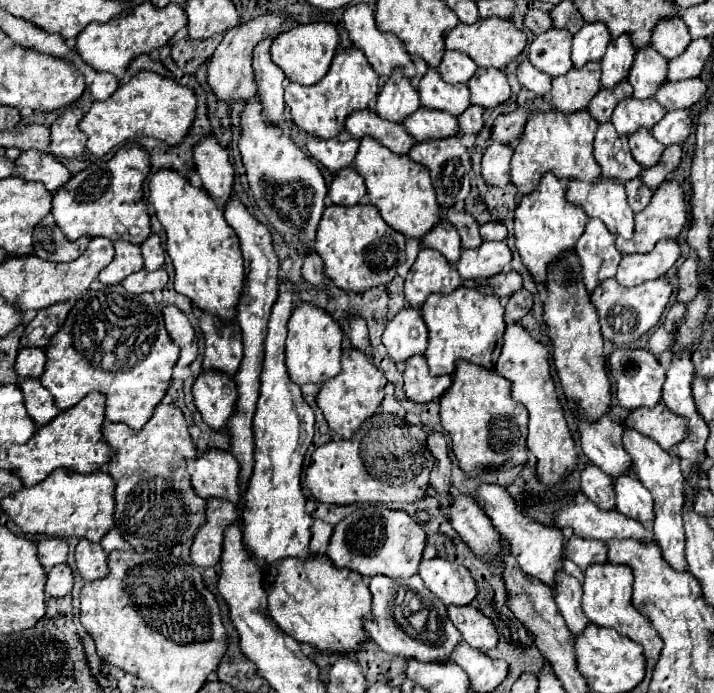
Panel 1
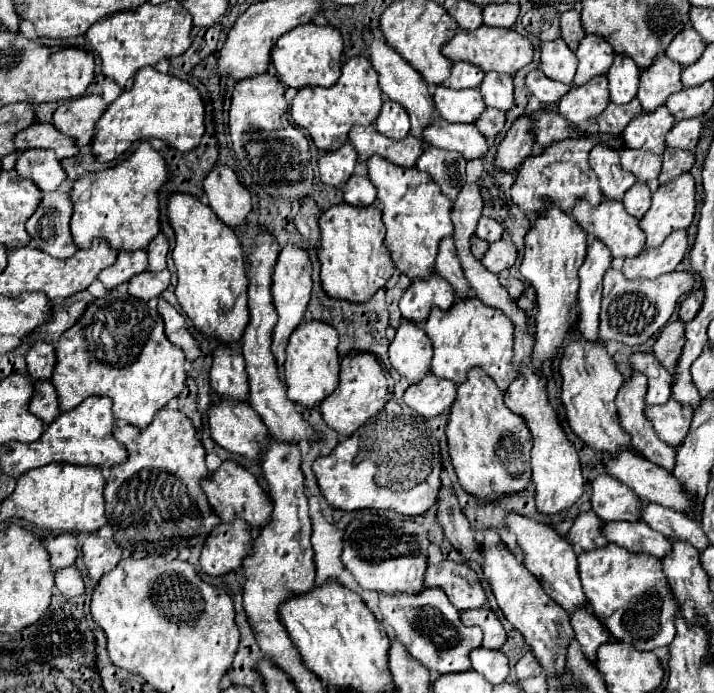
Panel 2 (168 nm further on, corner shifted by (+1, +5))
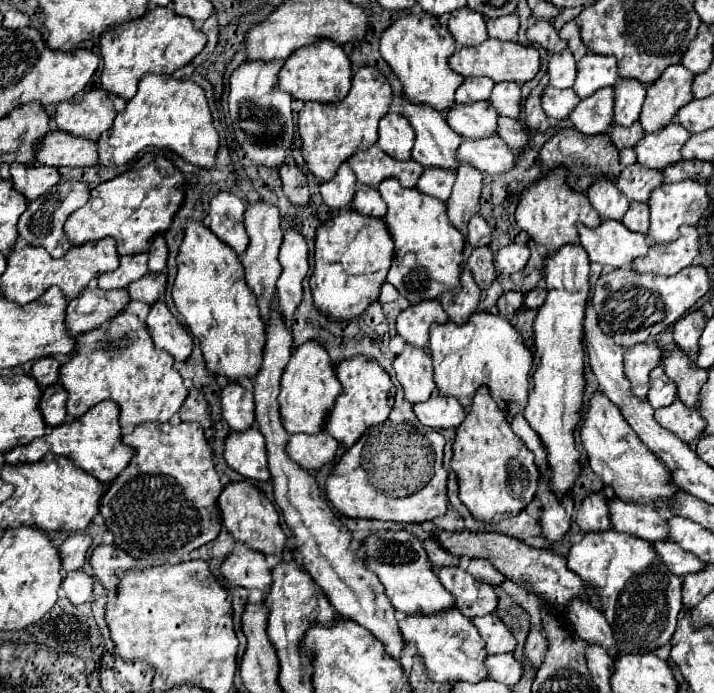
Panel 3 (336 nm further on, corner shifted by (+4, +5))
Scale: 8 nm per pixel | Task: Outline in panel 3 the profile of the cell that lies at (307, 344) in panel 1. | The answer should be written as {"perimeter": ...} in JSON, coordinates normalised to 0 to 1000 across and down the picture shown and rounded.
{"perimeter":[[[426,495],[417,504],[412,504],[406,524],[398,532],[395,541],[395,561],[389,570],[392,582],[392,605],[398,619],[409,625],[448,625],[454,622],[454,610],[459,605],[459,593],[465,593],[468,579],[479,567],[479,556],[471,547],[468,527],[462,524],[462,515],[457,504],[443,495]]]}

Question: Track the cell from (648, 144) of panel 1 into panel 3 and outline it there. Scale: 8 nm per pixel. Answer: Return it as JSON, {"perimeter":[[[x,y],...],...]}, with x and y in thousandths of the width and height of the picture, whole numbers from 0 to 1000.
{"perimeter":[[[896,235],[874,241],[868,250],[863,267],[868,278],[880,284],[880,290],[905,293],[910,287],[910,278],[930,264],[930,253],[924,247],[913,247]]]}

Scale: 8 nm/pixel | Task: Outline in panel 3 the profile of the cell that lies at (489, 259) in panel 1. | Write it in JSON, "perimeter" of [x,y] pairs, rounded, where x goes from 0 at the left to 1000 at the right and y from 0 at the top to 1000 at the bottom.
{"perimeter":[[[714,351],[711,356],[703,356],[703,359],[695,365],[692,380],[695,380],[697,394],[717,397],[717,394],[725,394],[728,388],[737,385],[739,371],[742,371],[742,362],[739,362],[737,354]]]}

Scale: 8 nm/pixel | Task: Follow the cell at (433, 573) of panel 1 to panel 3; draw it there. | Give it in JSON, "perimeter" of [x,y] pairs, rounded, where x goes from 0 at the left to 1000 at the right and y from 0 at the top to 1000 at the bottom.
{"perimeter":[[[619,818],[613,824],[616,841],[639,861],[639,876],[650,890],[683,887],[697,876],[692,847],[664,835],[655,824],[641,818]]]}

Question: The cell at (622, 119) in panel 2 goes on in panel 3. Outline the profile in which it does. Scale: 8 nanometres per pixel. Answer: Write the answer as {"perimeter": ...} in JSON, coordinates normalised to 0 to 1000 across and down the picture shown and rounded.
{"perimeter":[[[888,177],[885,183],[860,180],[852,195],[866,215],[877,215],[877,212],[888,212],[894,206],[894,201],[902,198],[902,186],[896,183],[896,177]]]}

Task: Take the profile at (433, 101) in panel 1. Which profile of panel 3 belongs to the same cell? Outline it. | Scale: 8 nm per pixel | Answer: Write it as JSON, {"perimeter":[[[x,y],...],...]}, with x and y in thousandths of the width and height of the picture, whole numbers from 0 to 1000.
{"perimeter":[[[683,146],[661,152],[636,152],[625,166],[627,166],[627,180],[641,195],[655,201],[692,198],[700,169],[697,160]]]}

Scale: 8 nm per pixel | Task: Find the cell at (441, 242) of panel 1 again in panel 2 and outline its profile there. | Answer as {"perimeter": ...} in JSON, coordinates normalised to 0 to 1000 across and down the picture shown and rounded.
{"perimeter":[[[634,342],[618,345],[615,362],[612,362],[612,374],[609,374],[609,391],[632,408],[640,431],[654,429],[651,420],[657,420],[657,408],[648,400],[648,388],[646,388],[643,374],[640,374],[640,362],[637,362]]]}

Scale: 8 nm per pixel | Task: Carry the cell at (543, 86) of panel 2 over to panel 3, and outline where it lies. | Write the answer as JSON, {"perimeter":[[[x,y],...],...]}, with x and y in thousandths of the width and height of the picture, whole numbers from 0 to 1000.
{"perimeter":[[[765,126],[762,137],[759,137],[759,154],[765,160],[768,169],[787,175],[793,169],[798,169],[801,154],[807,154],[807,149],[812,146],[812,140],[804,134],[804,128],[776,128],[776,126]]]}

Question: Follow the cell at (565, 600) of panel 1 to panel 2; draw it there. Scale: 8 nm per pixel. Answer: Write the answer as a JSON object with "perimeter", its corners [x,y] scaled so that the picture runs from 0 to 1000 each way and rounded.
{"perimeter":[[[811,876],[811,882],[805,882],[805,887],[797,887],[797,893],[800,893],[800,905],[805,911],[805,922],[814,928],[817,942],[833,957],[833,942],[836,942],[839,931],[850,928],[856,922],[856,916],[839,899],[839,893],[833,890],[833,885],[825,876]]]}

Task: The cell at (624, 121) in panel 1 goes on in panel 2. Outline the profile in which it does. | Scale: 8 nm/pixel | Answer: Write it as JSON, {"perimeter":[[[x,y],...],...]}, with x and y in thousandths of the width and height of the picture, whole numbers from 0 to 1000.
{"perimeter":[[[920,154],[917,160],[898,160],[884,172],[878,186],[873,186],[873,203],[878,212],[887,215],[903,215],[915,218],[920,224],[929,224],[931,218],[931,192],[943,183],[945,172],[937,163],[937,157]]]}

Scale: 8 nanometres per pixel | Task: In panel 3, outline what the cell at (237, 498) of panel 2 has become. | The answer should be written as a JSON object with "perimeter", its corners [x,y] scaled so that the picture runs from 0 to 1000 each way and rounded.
{"perimeter":[[[322,697],[314,703],[308,720],[305,720],[305,732],[311,737],[311,752],[314,760],[328,772],[331,781],[342,784],[345,789],[353,789],[356,795],[364,795],[370,801],[395,801],[401,792],[401,772],[392,760],[392,746],[387,732],[370,717],[367,709],[361,709],[359,703],[353,703],[350,697]]]}

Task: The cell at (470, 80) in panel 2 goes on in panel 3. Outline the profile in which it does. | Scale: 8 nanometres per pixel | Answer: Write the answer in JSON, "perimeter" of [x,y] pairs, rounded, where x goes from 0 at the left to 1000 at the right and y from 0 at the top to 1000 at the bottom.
{"perimeter":[[[655,111],[639,131],[639,149],[669,149],[683,146],[692,117],[683,111]]]}

